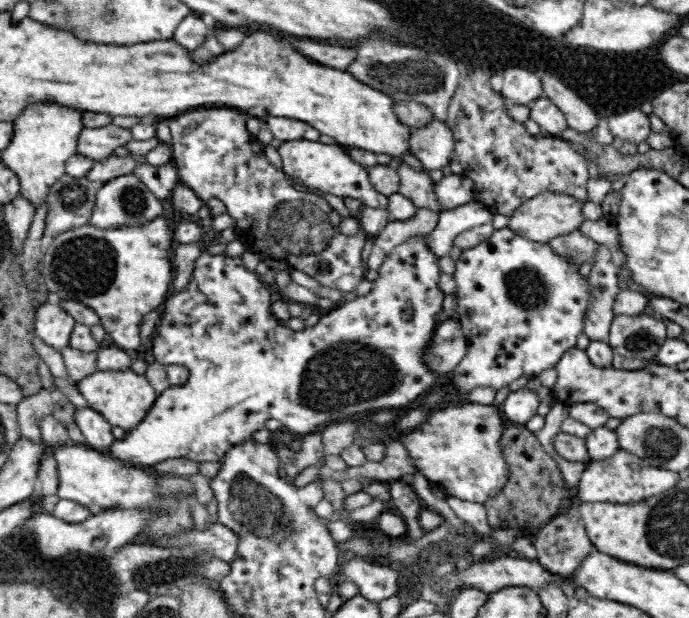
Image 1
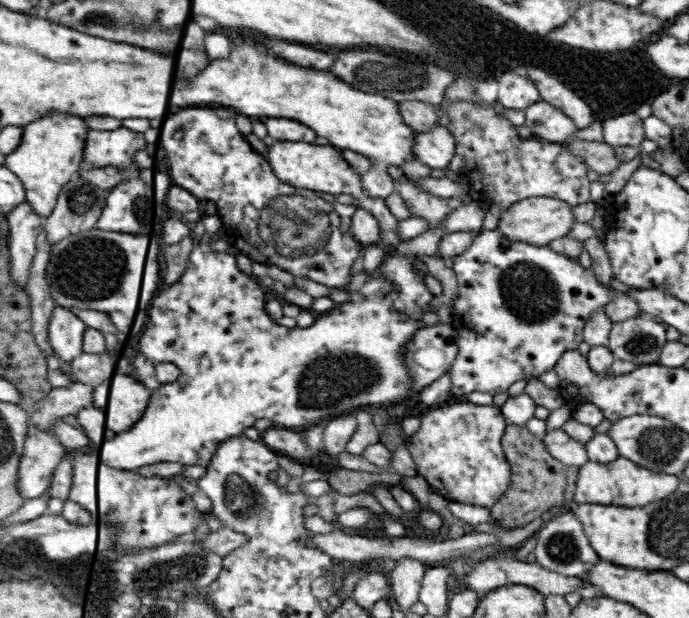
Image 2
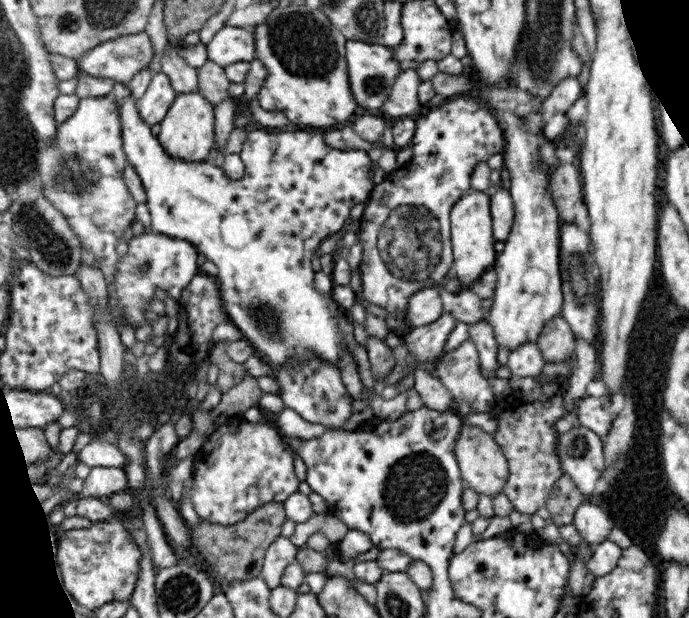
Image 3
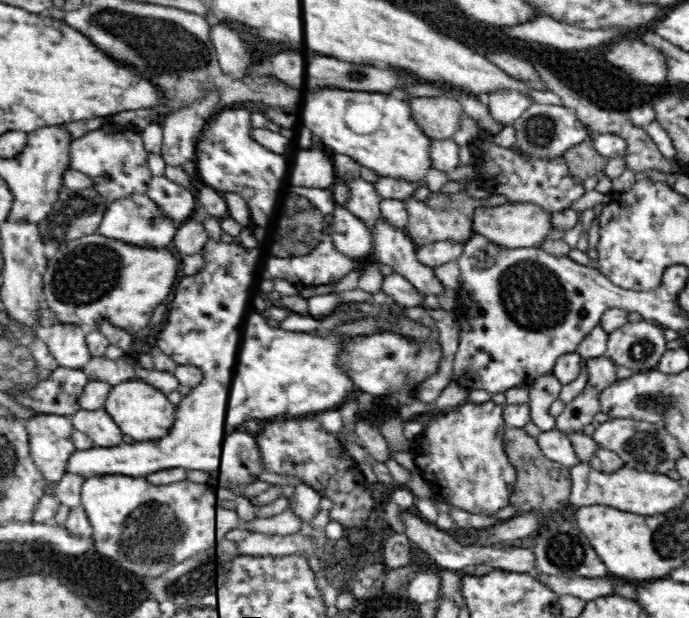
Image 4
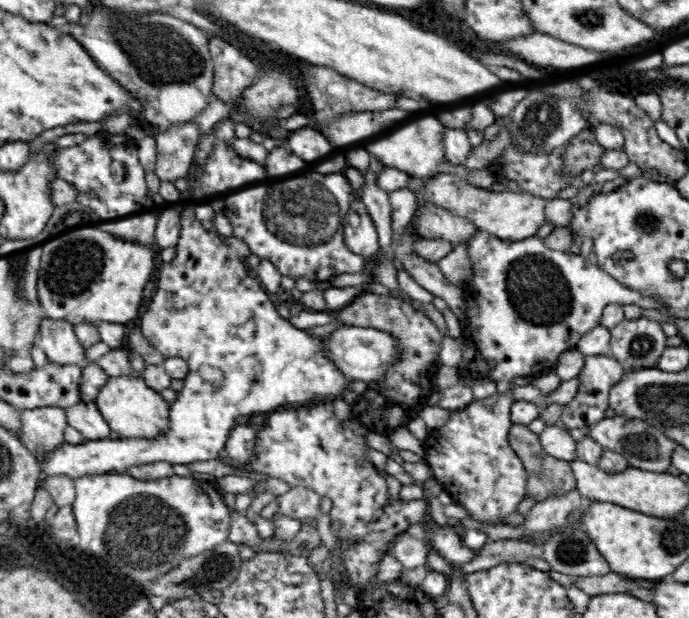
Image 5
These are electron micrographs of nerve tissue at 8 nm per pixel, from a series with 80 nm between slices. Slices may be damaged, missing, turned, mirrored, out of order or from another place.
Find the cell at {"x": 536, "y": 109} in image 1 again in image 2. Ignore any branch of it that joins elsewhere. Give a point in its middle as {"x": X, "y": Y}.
{"x": 547, "y": 123}

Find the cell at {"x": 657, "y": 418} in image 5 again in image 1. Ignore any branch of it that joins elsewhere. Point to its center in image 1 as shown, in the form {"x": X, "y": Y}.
{"x": 682, "y": 395}

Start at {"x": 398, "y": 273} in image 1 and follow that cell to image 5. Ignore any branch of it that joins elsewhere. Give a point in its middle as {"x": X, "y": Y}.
{"x": 243, "y": 358}

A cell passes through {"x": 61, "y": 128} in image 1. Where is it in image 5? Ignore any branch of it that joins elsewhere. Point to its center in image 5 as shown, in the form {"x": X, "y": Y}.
{"x": 29, "y": 201}

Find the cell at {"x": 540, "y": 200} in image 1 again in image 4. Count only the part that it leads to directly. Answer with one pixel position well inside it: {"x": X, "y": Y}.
{"x": 513, "y": 225}

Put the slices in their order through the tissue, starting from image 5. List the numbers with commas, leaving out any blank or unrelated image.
5, 4, 3, 2, 1

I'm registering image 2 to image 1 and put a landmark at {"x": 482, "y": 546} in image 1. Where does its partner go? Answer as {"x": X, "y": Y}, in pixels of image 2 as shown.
{"x": 479, "y": 546}

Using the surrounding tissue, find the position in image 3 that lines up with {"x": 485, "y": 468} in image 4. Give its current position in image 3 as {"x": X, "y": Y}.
{"x": 235, "y": 497}

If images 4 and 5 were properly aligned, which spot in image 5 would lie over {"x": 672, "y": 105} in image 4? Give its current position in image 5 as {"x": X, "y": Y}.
{"x": 672, "y": 91}

